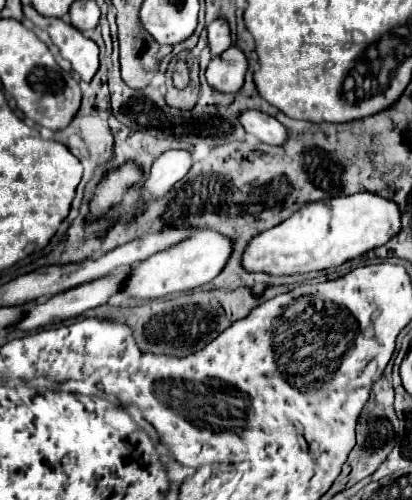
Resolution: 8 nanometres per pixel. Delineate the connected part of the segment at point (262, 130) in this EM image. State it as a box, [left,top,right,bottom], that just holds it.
[239,110,287,146]

